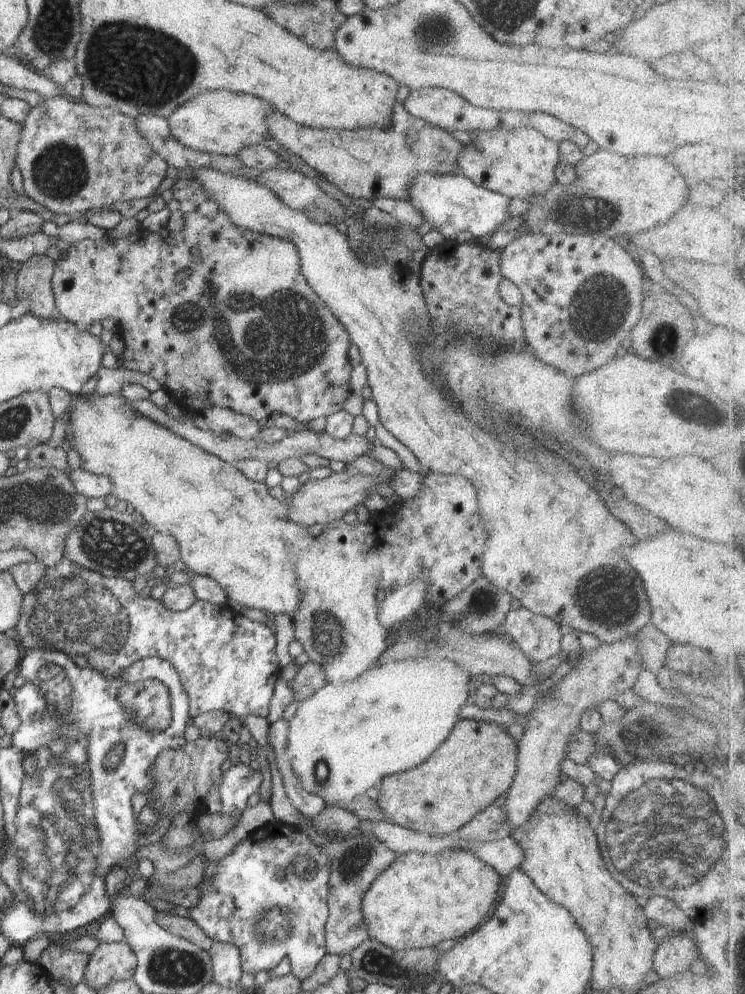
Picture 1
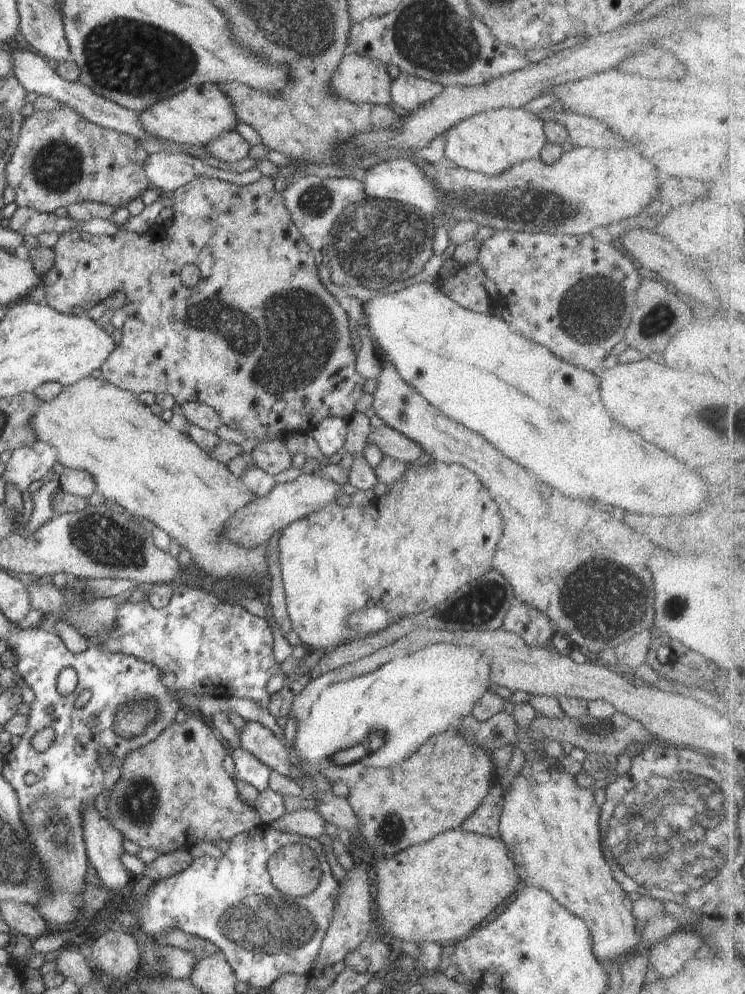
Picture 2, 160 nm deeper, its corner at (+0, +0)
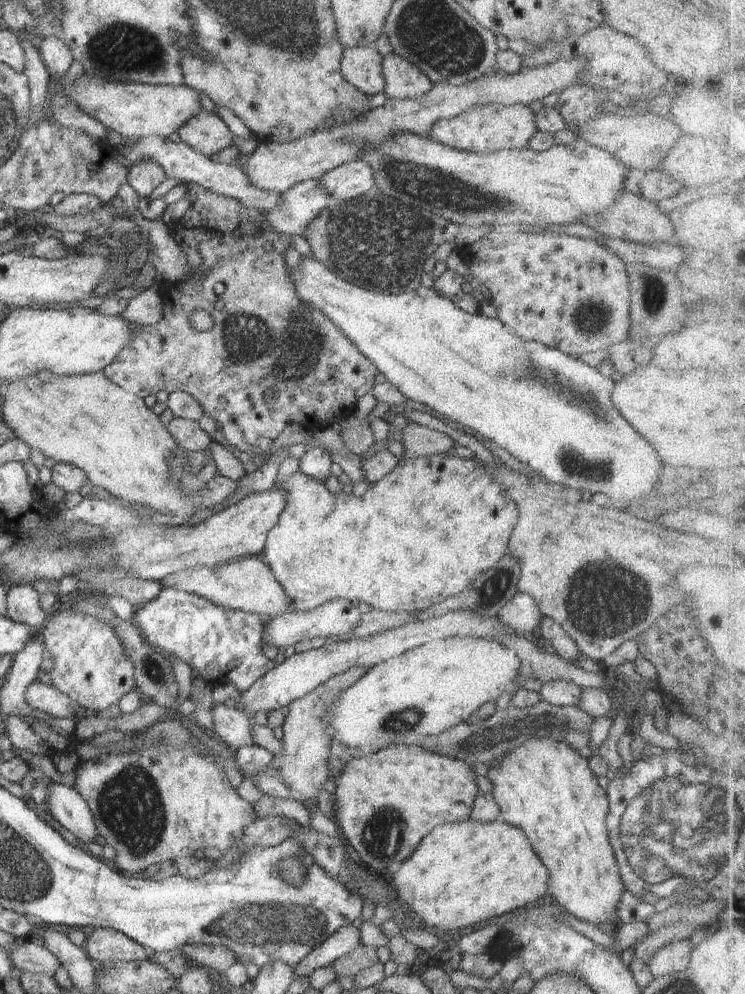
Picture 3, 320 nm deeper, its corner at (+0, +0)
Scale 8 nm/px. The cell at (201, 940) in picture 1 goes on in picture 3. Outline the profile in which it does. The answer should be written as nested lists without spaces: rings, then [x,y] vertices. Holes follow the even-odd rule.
[[[184,944],[182,954],[193,964],[225,973],[233,963],[238,963],[236,954],[222,945]]]

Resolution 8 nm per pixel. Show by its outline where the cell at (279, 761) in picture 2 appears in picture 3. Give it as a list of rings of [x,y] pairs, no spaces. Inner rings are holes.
[[[213,702],[211,710],[214,729],[211,733],[232,751],[244,746],[254,746],[252,740],[252,718],[244,715],[236,708],[228,708],[225,704]]]

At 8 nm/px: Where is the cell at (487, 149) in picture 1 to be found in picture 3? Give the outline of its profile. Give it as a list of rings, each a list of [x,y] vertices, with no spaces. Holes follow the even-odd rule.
[[[488,104],[488,106],[476,106],[458,114],[450,120],[440,120],[432,126],[430,139],[436,140],[448,148],[460,150],[460,152],[473,152],[474,154],[492,154],[496,150],[526,150],[528,142],[538,132],[535,114],[524,104],[504,106],[502,104]]]

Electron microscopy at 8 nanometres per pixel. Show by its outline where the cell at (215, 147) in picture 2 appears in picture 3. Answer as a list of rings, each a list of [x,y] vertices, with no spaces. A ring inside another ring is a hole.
[[[202,110],[184,128],[178,128],[182,143],[196,152],[212,156],[232,145],[233,134],[223,120],[212,112]]]

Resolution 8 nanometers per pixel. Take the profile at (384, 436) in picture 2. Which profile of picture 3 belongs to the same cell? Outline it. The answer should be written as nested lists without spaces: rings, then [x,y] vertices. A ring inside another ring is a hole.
[[[410,421],[401,432],[401,444],[404,449],[405,459],[424,457],[427,455],[446,455],[458,446],[457,442],[438,430],[431,430]]]

